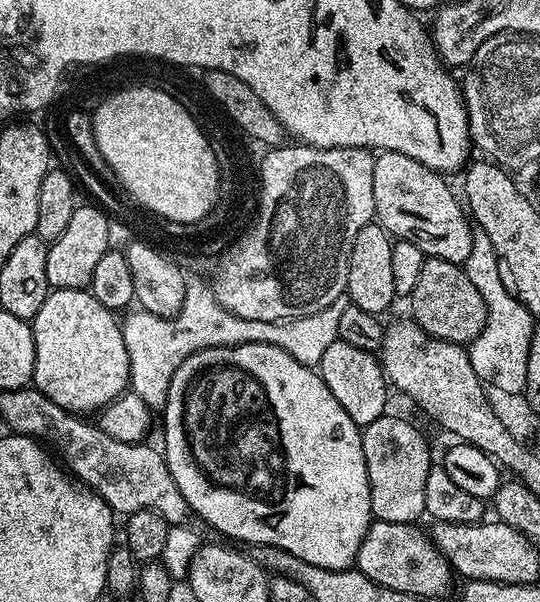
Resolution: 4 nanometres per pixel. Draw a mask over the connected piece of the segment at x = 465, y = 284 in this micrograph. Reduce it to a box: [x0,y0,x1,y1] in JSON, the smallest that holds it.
[407,256,487,345]

